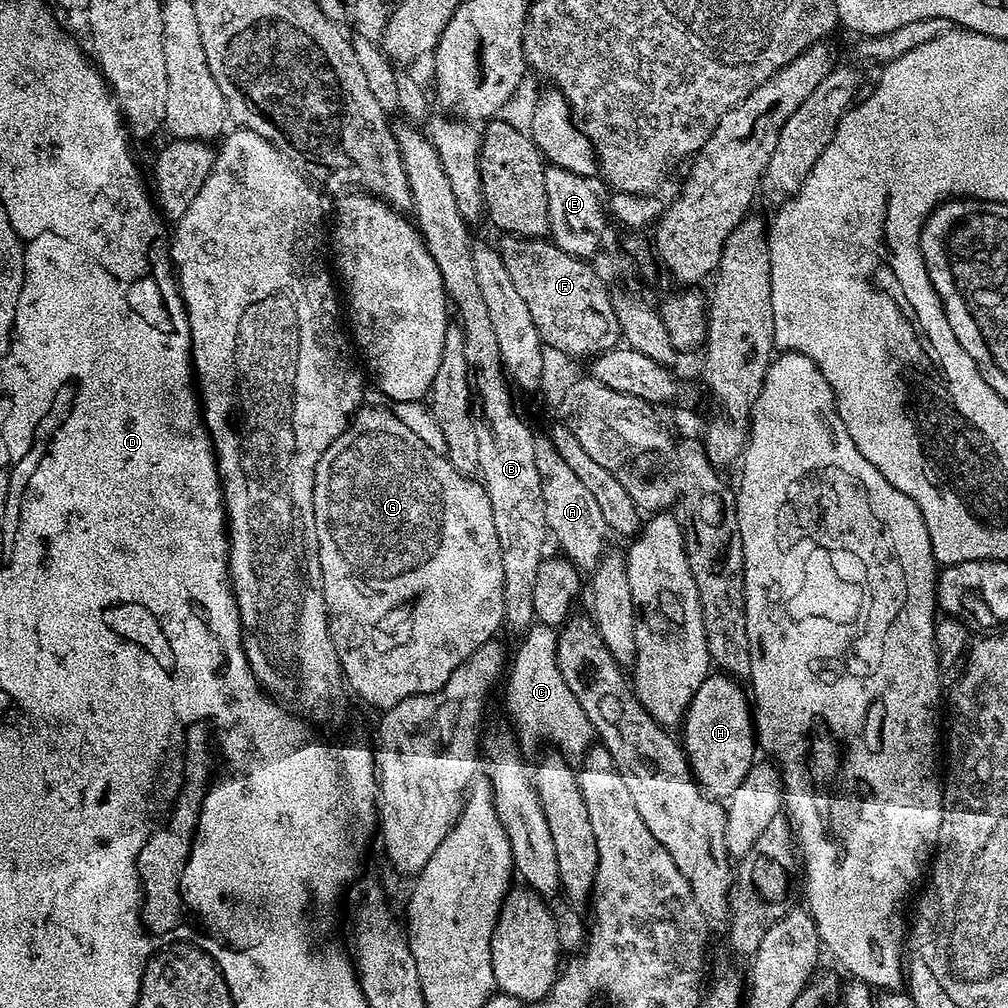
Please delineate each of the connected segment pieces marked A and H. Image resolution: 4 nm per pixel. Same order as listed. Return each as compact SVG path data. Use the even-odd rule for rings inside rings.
M537 431L534 434L534 460L542 478L543 504L549 531L565 544L563 553L581 571L590 572L598 565L606 545L606 536L610 534L608 519L586 482L582 482L566 460L558 454L551 433Z
M727 674L705 676L682 721L682 747L688 755L688 767L700 787L713 798L728 798L738 789L753 766L755 752L758 752L754 712L752 716L748 700L736 684L739 683Z

